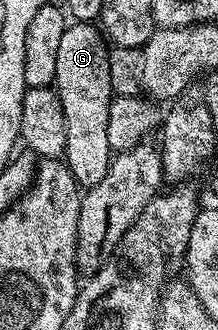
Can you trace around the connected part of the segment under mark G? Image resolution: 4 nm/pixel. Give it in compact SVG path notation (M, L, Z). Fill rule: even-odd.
M73 21L63 30L57 49L57 69L53 87L62 102L66 120L64 161L83 189L93 188L109 169L113 156L109 146L107 123L109 108L114 99L110 82L110 48L102 30L95 23Z

